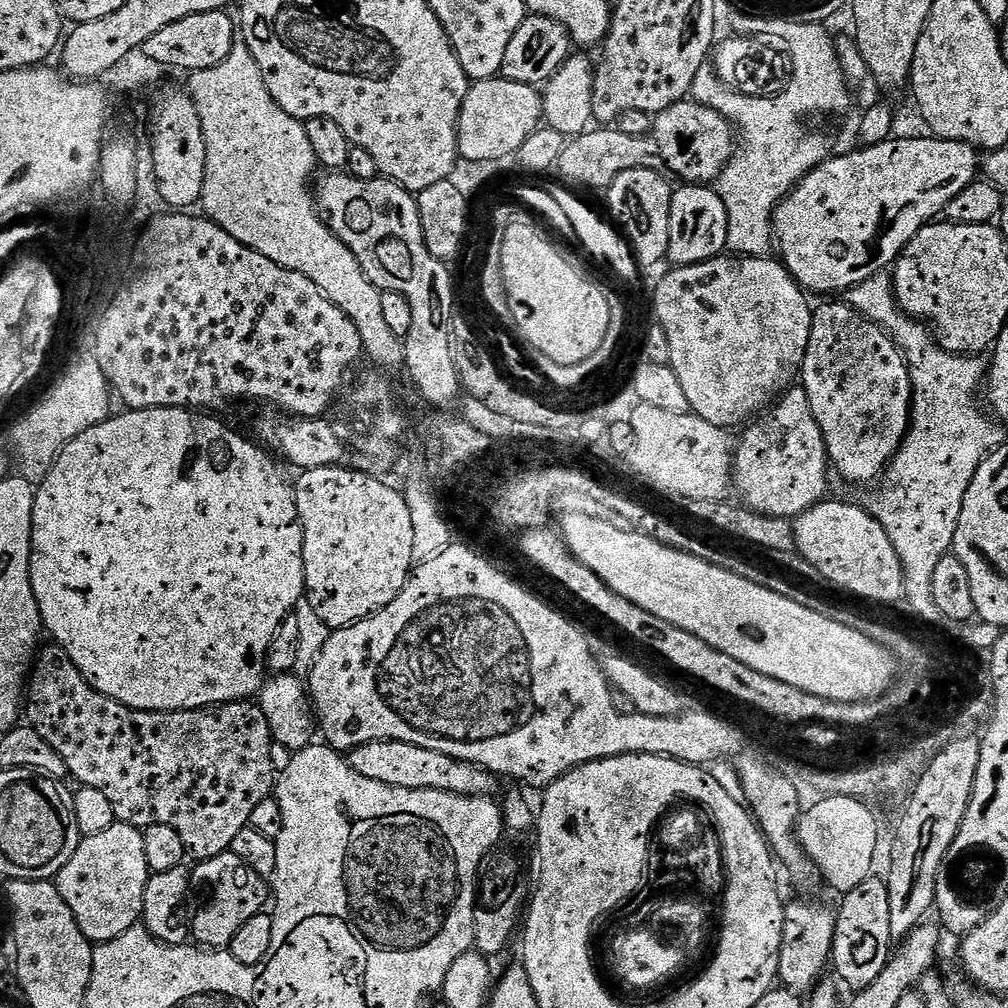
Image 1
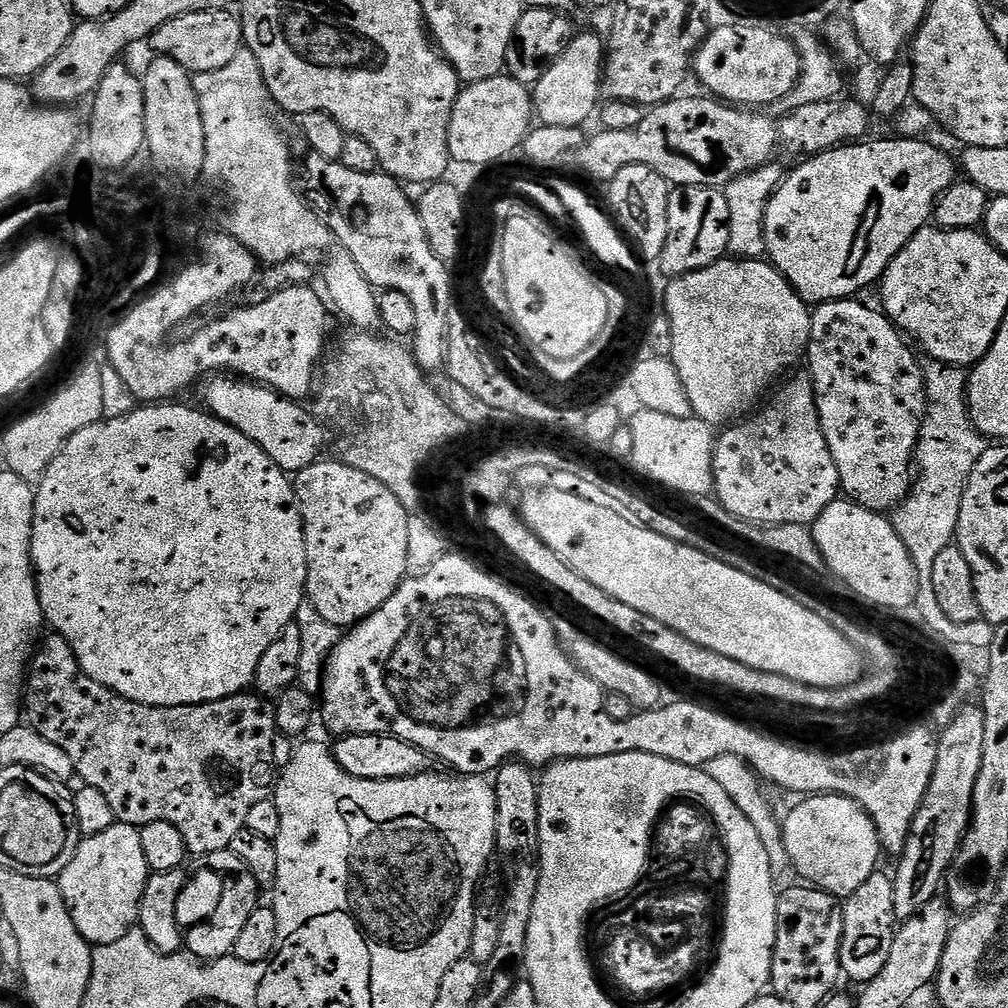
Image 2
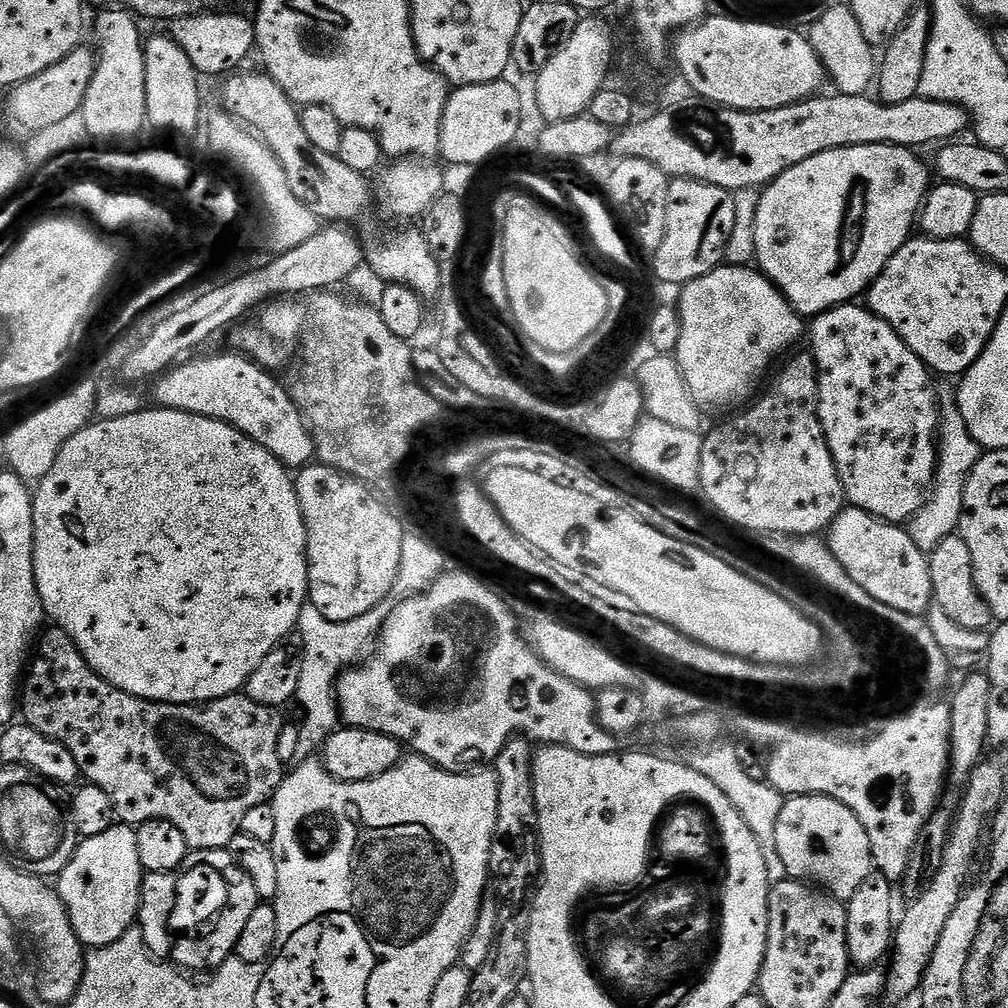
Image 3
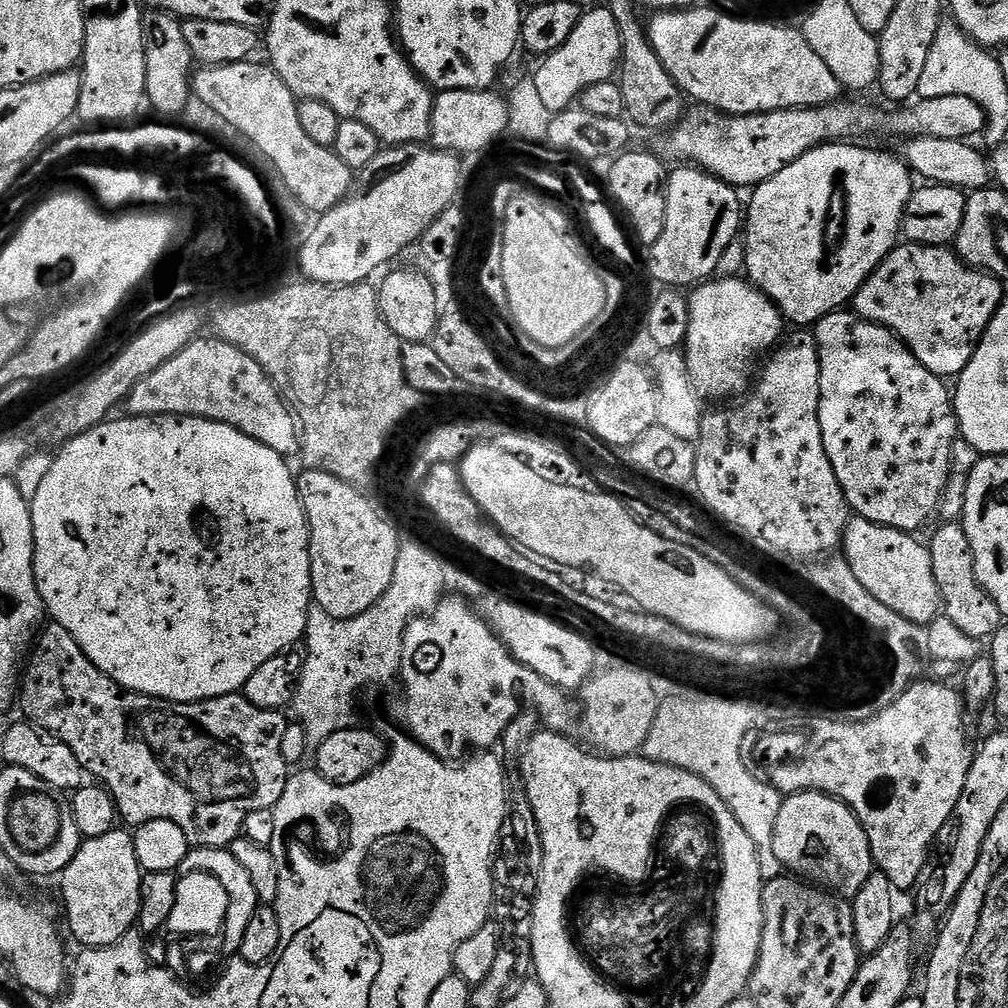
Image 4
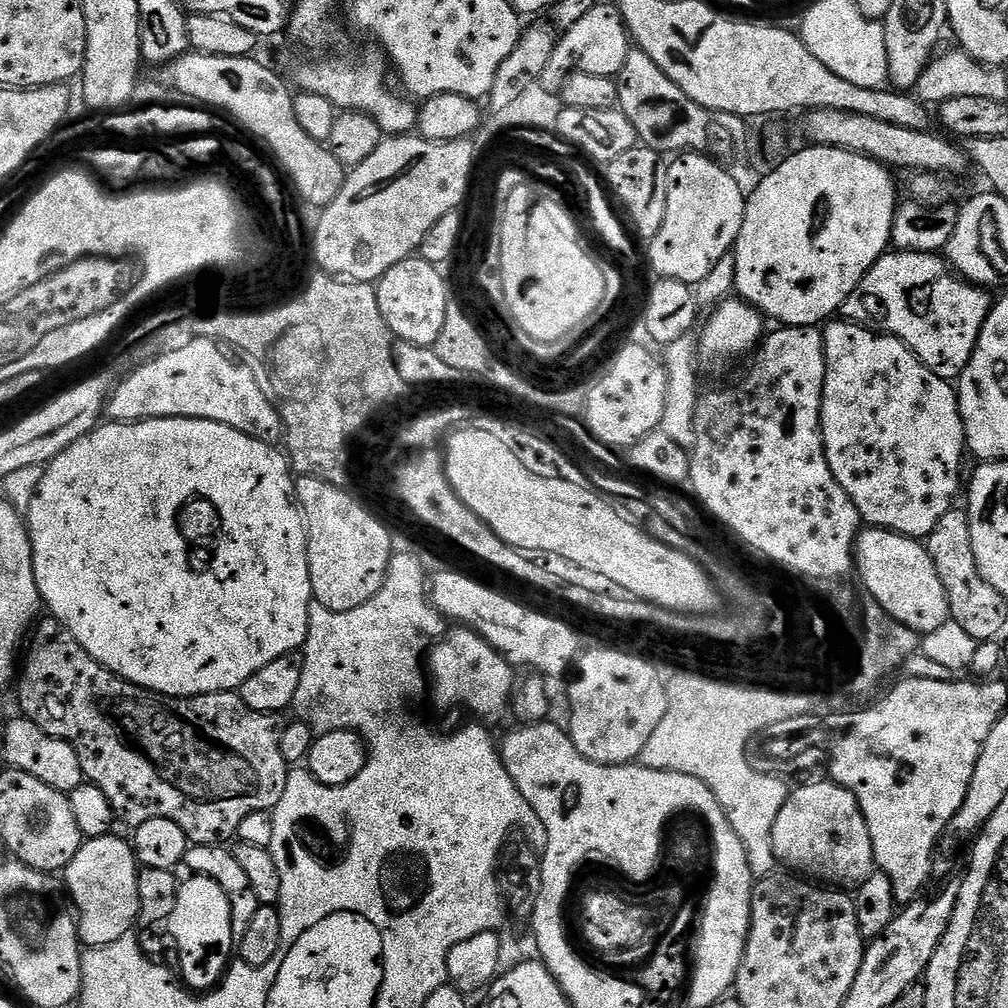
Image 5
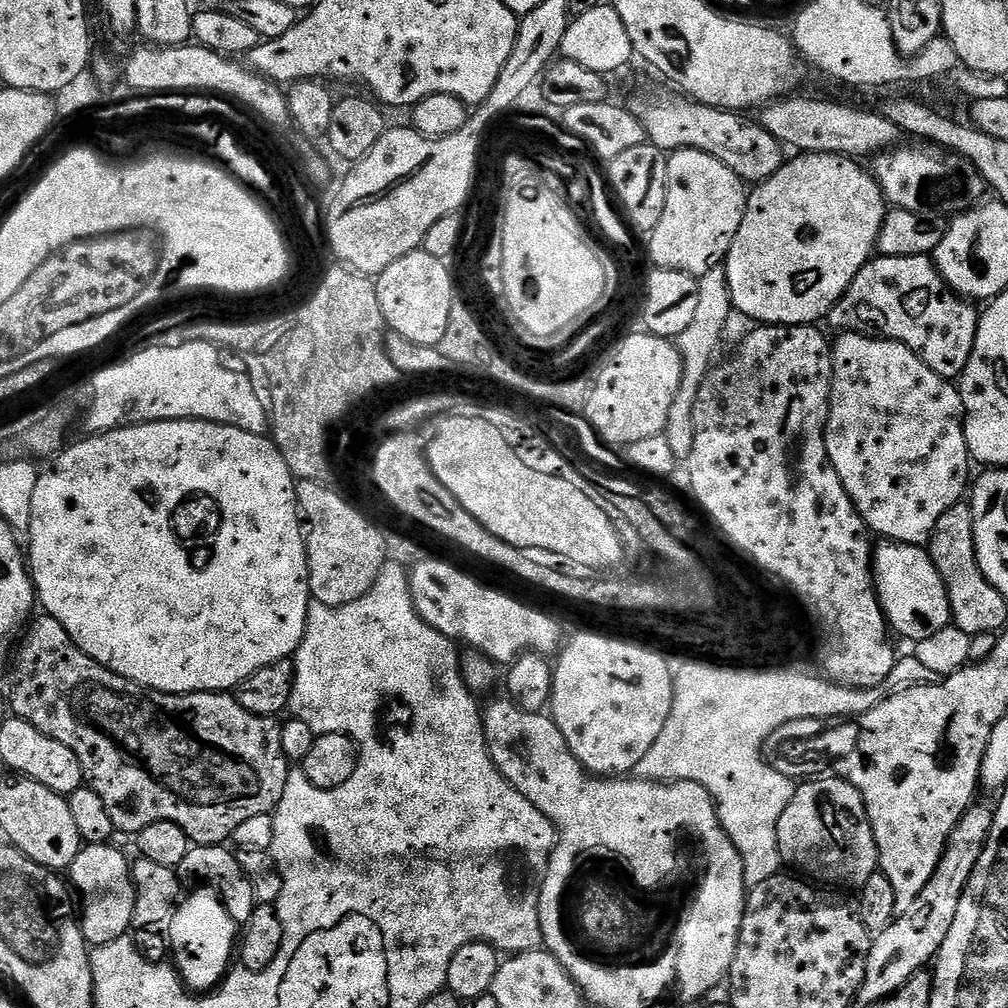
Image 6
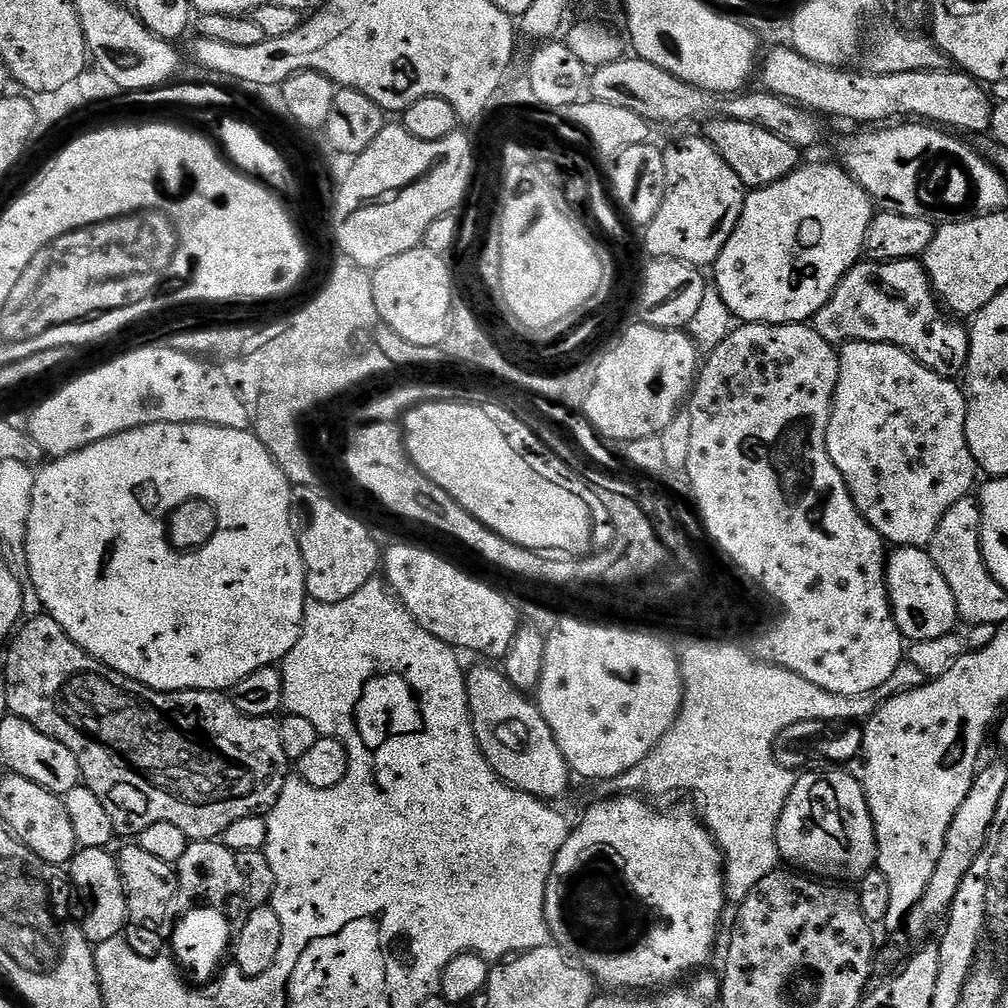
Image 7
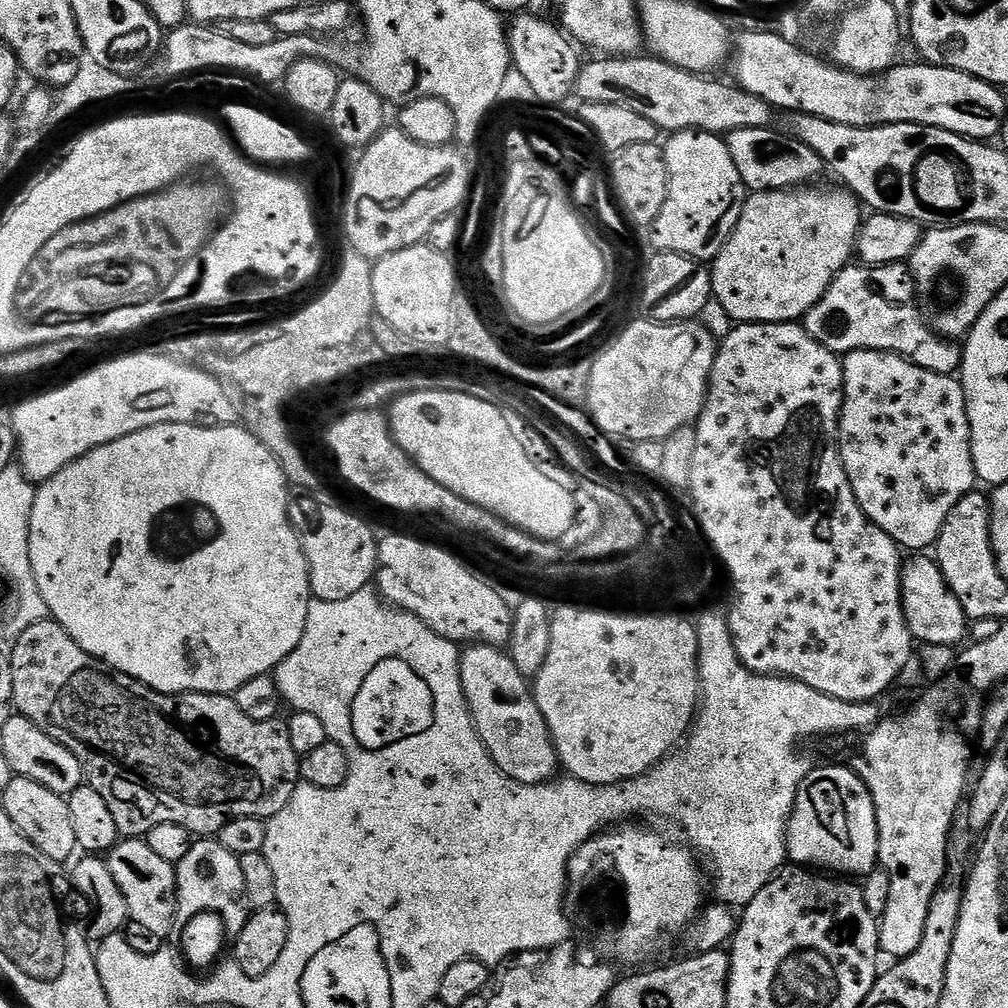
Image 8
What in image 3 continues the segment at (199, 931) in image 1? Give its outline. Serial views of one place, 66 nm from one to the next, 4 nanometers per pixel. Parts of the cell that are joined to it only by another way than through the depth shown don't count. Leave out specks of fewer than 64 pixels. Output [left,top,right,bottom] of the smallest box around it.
[171,848,262,974]

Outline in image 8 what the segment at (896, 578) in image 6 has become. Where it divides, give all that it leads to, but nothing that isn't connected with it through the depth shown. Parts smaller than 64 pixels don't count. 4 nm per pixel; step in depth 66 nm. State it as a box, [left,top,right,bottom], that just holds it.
[900,554,970,648]

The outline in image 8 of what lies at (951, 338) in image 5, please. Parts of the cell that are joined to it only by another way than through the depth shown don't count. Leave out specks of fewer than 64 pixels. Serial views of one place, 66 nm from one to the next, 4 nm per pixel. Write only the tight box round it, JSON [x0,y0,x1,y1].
[802,263,961,376]

